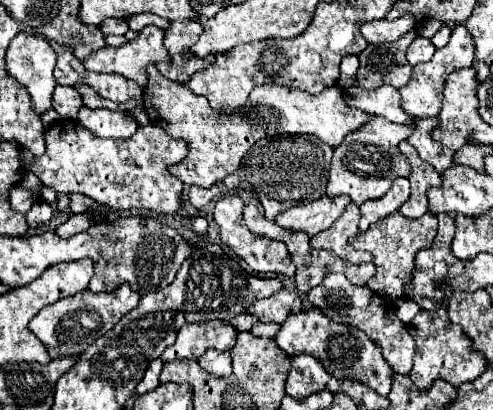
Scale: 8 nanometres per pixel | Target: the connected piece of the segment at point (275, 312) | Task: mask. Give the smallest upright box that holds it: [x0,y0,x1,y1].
[247,289,301,323]

